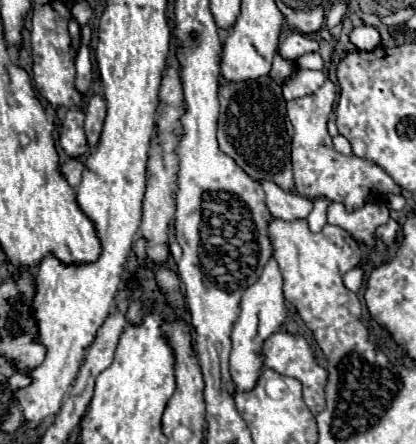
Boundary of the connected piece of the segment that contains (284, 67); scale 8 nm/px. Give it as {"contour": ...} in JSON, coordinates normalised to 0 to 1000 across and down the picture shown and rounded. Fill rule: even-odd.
{"contour":[[[663,115],[663,128],[659,128],[659,137],[654,137],[649,173],[654,173],[668,191],[683,191],[683,187],[707,169],[707,160],[712,160],[712,142],[673,128],[673,115]]]}

